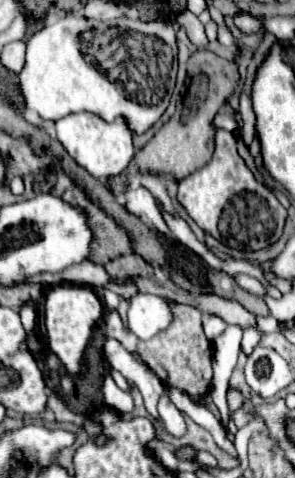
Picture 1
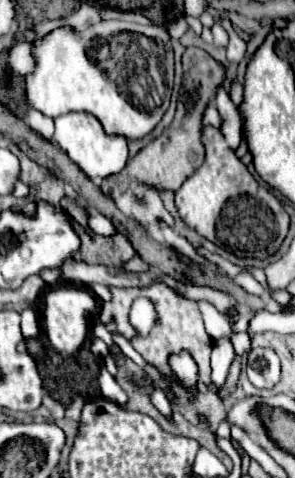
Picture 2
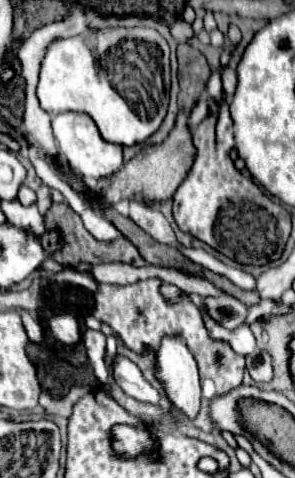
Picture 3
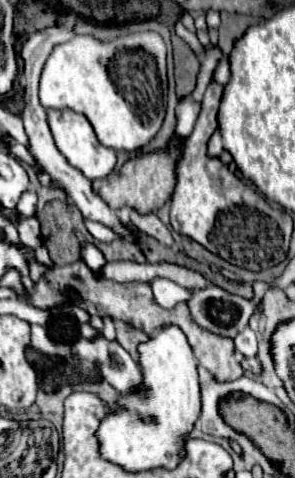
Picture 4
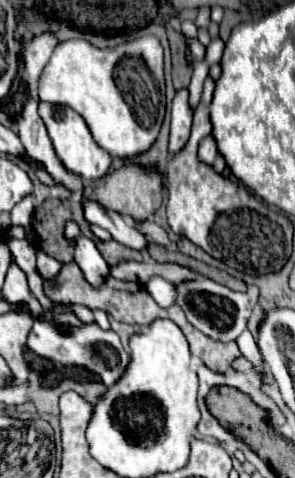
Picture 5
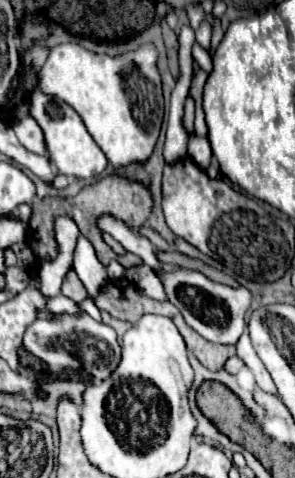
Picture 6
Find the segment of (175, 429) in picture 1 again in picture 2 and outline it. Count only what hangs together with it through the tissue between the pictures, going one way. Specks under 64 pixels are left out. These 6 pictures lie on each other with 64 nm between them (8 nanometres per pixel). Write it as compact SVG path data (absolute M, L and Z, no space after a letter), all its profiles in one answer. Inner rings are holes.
M152 390L152 392L150 392L150 400L152 400L152 404L154 404L166 418L172 418L172 414L174 414L172 404L170 404L170 400L166 398L166 394L164 394L162 390Z

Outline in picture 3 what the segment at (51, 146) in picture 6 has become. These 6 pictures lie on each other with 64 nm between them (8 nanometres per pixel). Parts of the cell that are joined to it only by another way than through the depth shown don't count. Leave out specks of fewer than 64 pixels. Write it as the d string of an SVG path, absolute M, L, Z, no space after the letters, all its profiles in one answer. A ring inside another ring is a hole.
M78 112L56 114L52 116L52 128L54 128L54 138L60 148L60 154L66 158L66 162L72 166L74 172L82 174L82 178L90 182L90 186L94 186L94 182L98 182L100 178L110 176L122 168L124 164L122 146L106 142L88 114L78 114Z

